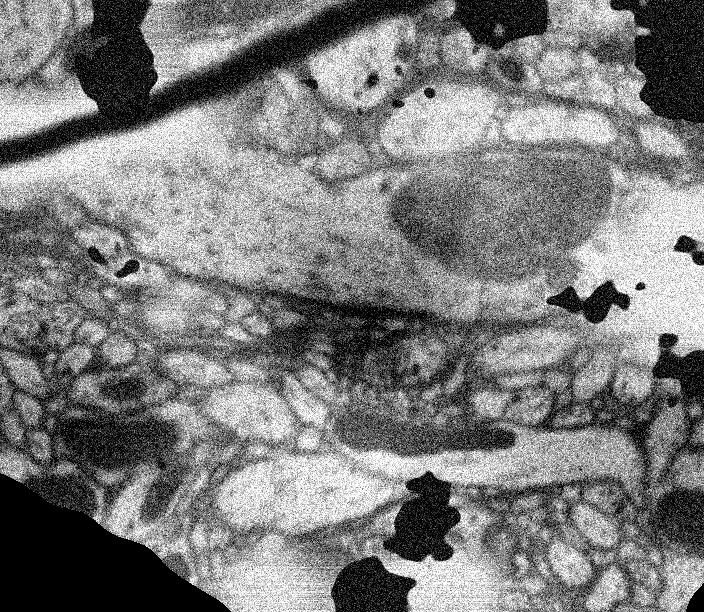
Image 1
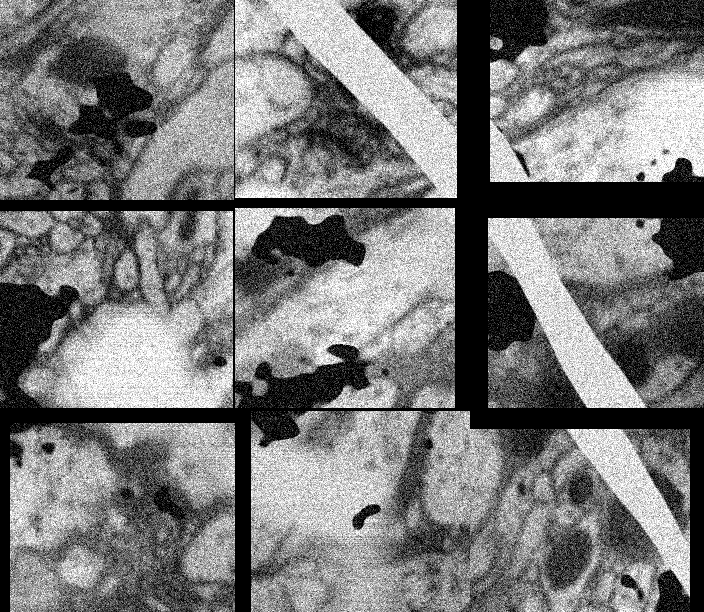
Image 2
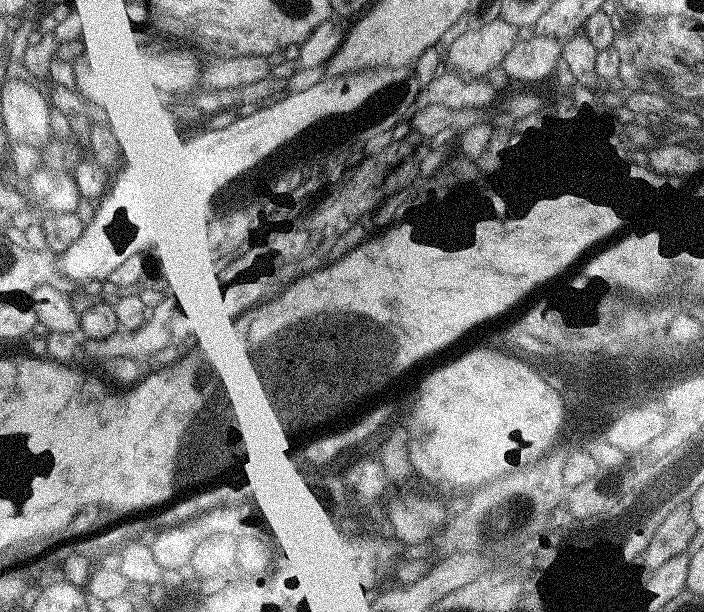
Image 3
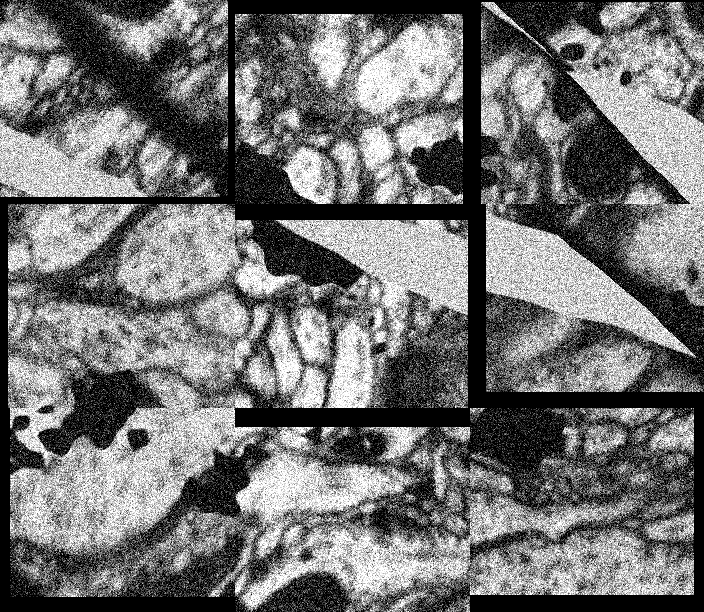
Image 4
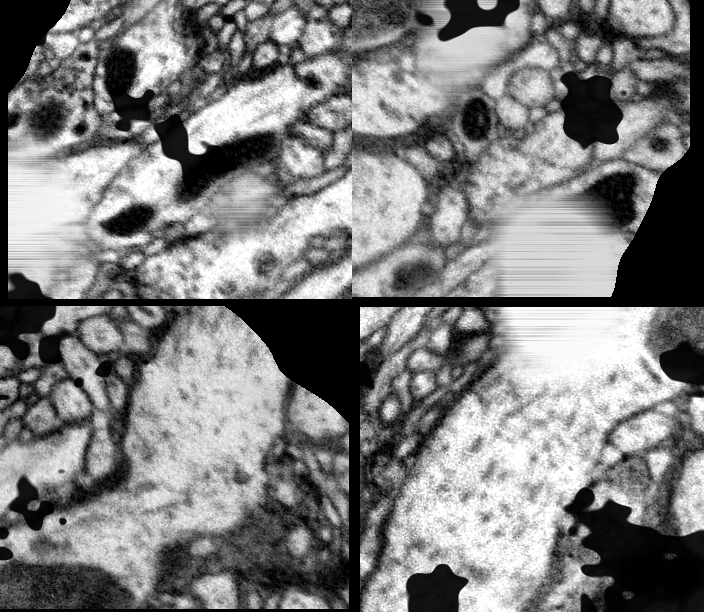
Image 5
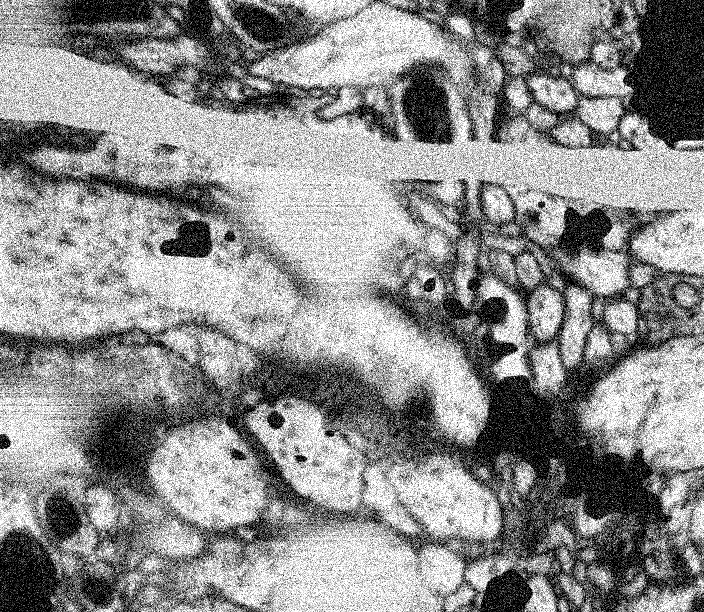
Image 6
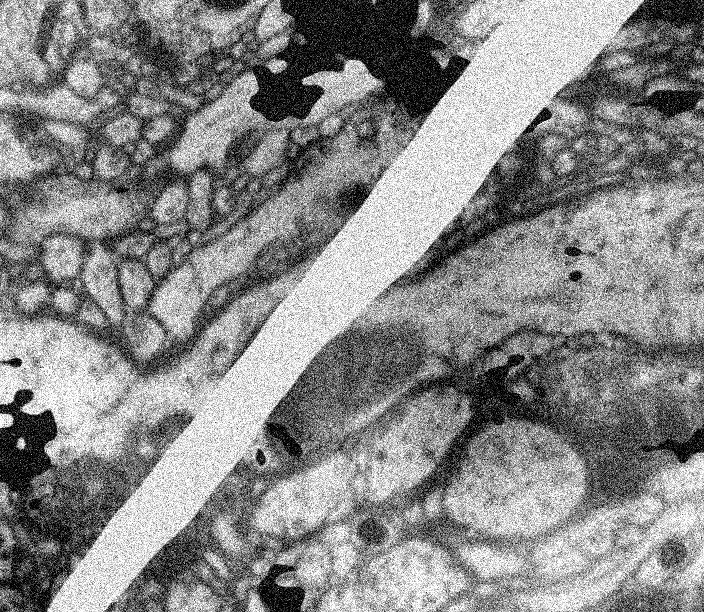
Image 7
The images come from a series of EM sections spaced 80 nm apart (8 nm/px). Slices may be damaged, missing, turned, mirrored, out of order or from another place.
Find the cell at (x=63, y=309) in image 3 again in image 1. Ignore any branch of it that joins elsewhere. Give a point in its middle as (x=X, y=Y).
(x=667, y=429)

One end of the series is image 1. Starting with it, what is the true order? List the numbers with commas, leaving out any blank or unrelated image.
1, 3, 5, 7, 2, 6, 4

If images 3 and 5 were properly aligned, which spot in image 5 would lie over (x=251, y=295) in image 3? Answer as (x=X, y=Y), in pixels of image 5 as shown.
(x=342, y=232)

